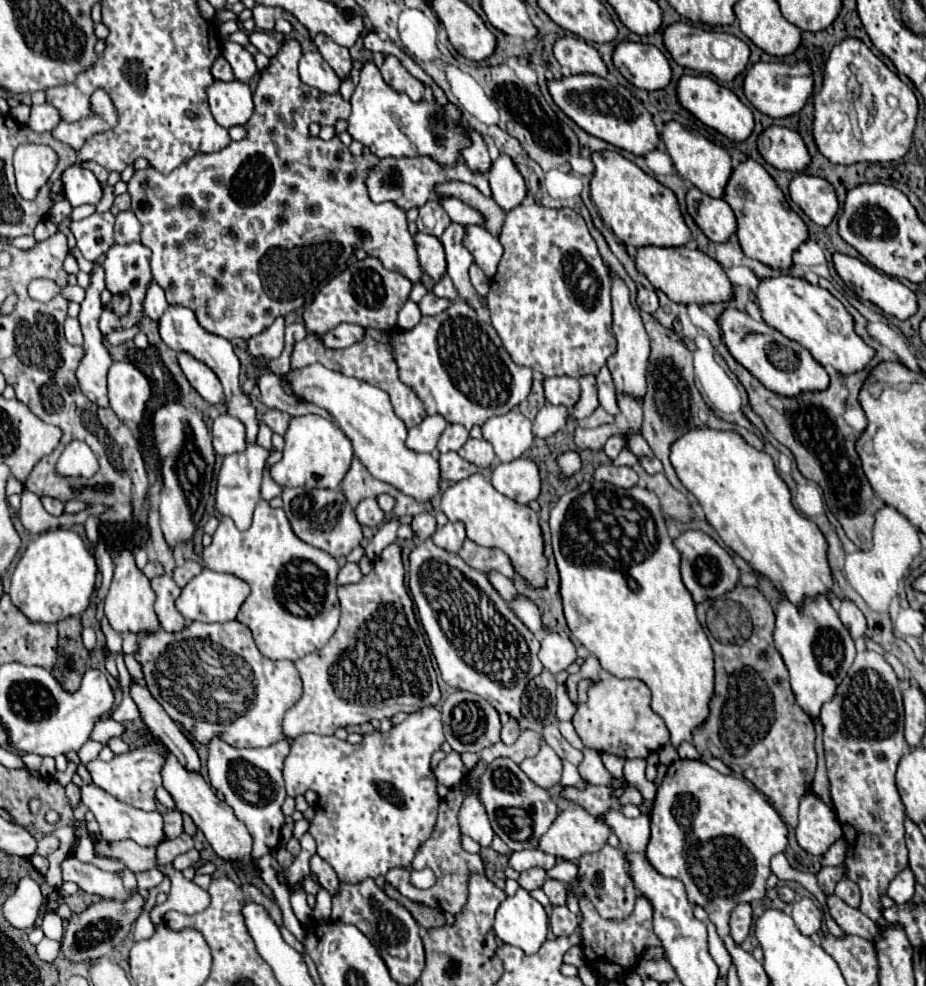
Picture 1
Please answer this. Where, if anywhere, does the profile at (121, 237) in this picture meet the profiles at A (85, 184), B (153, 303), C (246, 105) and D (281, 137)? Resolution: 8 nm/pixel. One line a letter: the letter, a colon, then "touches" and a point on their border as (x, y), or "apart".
A: apart
B: apart
C: apart
D: touches (139, 222)

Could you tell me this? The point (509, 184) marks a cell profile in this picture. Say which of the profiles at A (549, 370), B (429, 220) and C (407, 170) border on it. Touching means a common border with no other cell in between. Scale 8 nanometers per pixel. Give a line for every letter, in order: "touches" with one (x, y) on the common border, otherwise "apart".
A: touches (517, 205)
B: apart
C: touches (488, 185)

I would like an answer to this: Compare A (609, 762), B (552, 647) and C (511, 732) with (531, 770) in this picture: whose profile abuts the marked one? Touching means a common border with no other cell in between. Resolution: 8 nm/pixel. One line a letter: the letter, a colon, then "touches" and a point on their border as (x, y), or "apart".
A: apart
B: apart
C: apart

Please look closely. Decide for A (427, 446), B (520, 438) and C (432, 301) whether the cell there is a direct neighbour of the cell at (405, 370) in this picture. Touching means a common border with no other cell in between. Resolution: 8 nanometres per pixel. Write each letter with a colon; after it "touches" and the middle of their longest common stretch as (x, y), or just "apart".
A: touches (439, 414)
B: touches (498, 415)
C: touches (438, 312)

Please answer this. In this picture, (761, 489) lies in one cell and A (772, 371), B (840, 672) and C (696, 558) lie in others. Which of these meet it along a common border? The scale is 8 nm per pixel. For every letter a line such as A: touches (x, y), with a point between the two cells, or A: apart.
A: apart
B: touches (804, 602)
C: touches (726, 548)

